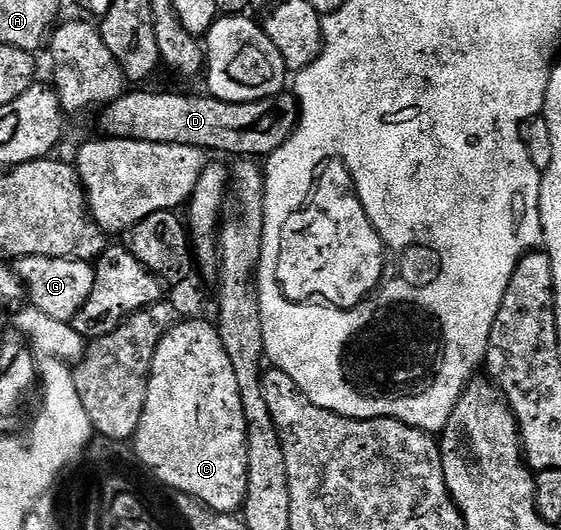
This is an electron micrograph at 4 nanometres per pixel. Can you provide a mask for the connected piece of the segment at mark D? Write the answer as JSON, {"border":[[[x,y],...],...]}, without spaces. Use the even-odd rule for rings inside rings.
{"border":[[[125,91],[123,96],[103,105],[99,113],[103,135],[114,140],[194,146],[209,153],[225,152],[228,158],[267,158],[296,128],[298,105],[291,91],[241,104],[215,100],[211,94],[203,95]]]}

